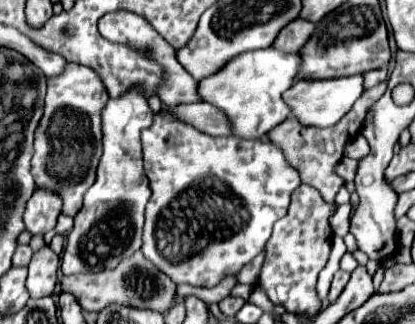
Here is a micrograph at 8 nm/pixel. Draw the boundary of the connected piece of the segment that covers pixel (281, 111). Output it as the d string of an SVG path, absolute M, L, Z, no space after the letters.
M257 49L233 57L217 73L197 83L201 101L217 107L231 127L231 133L241 139L261 139L275 125L289 117L289 107L283 101L283 91L295 83L297 53L277 53L277 49Z

